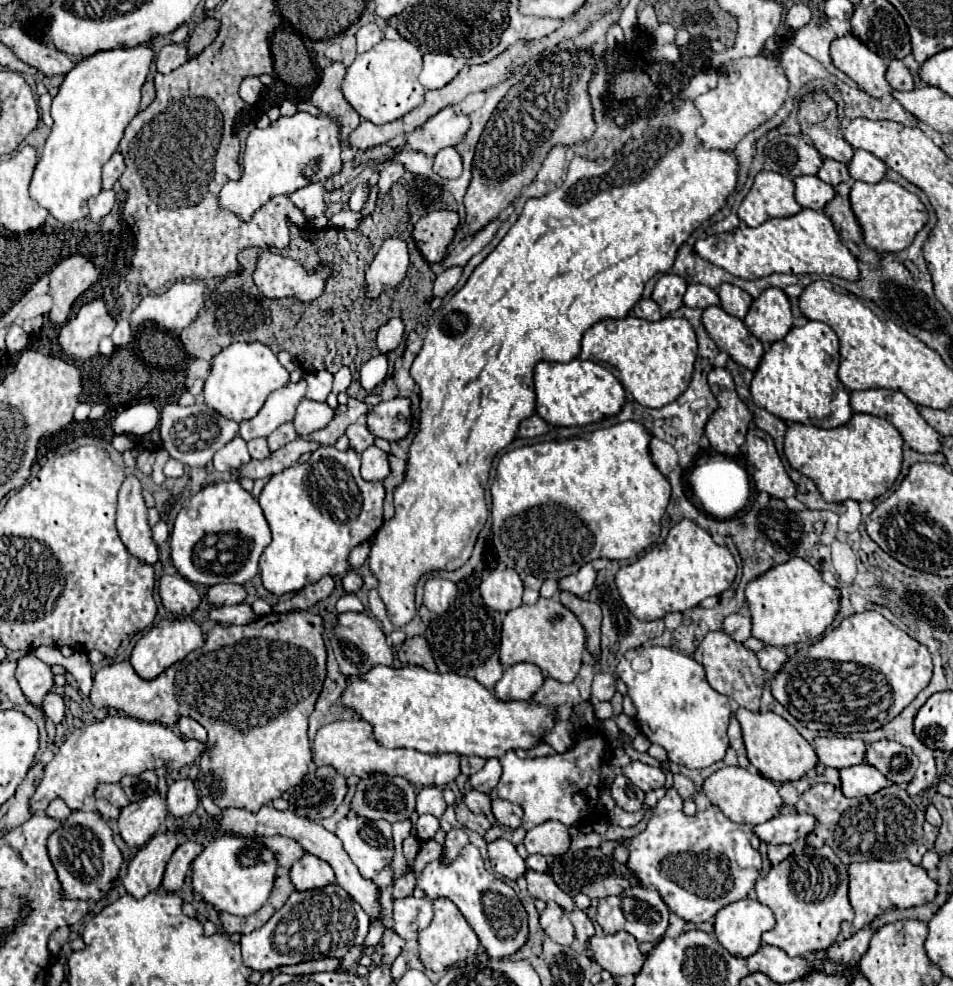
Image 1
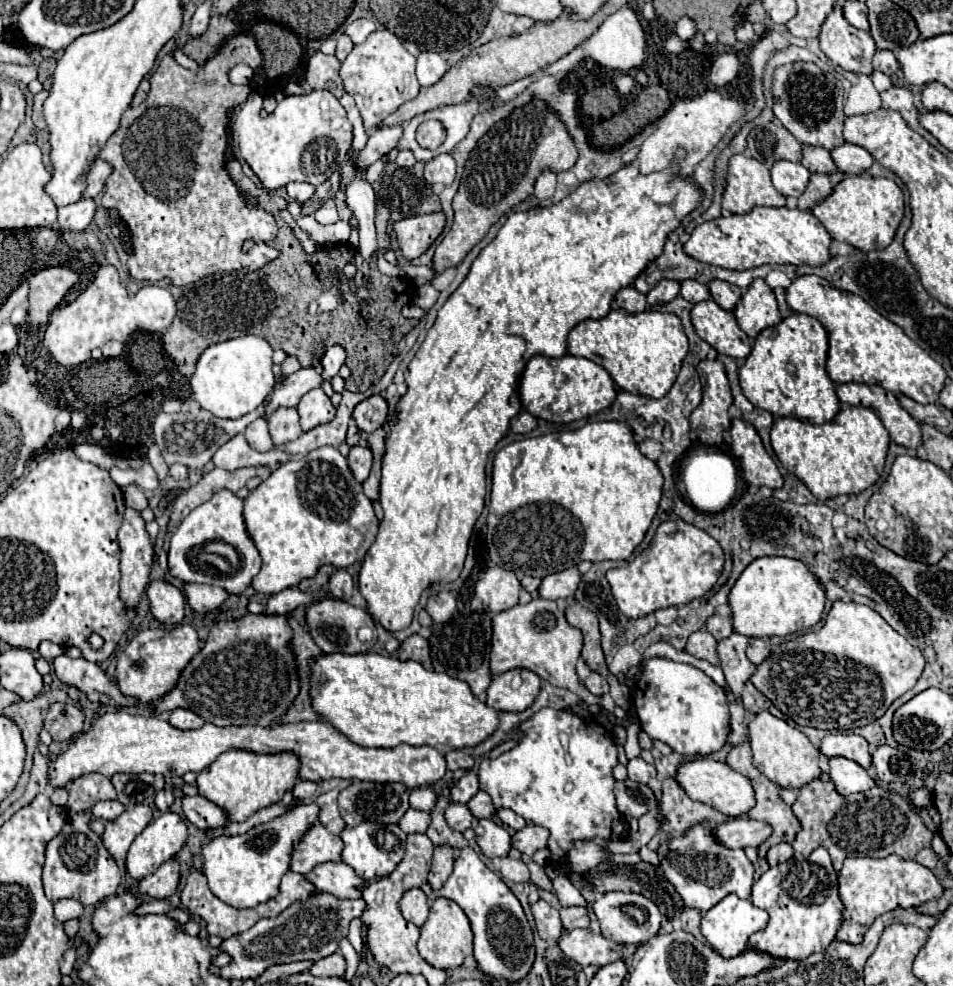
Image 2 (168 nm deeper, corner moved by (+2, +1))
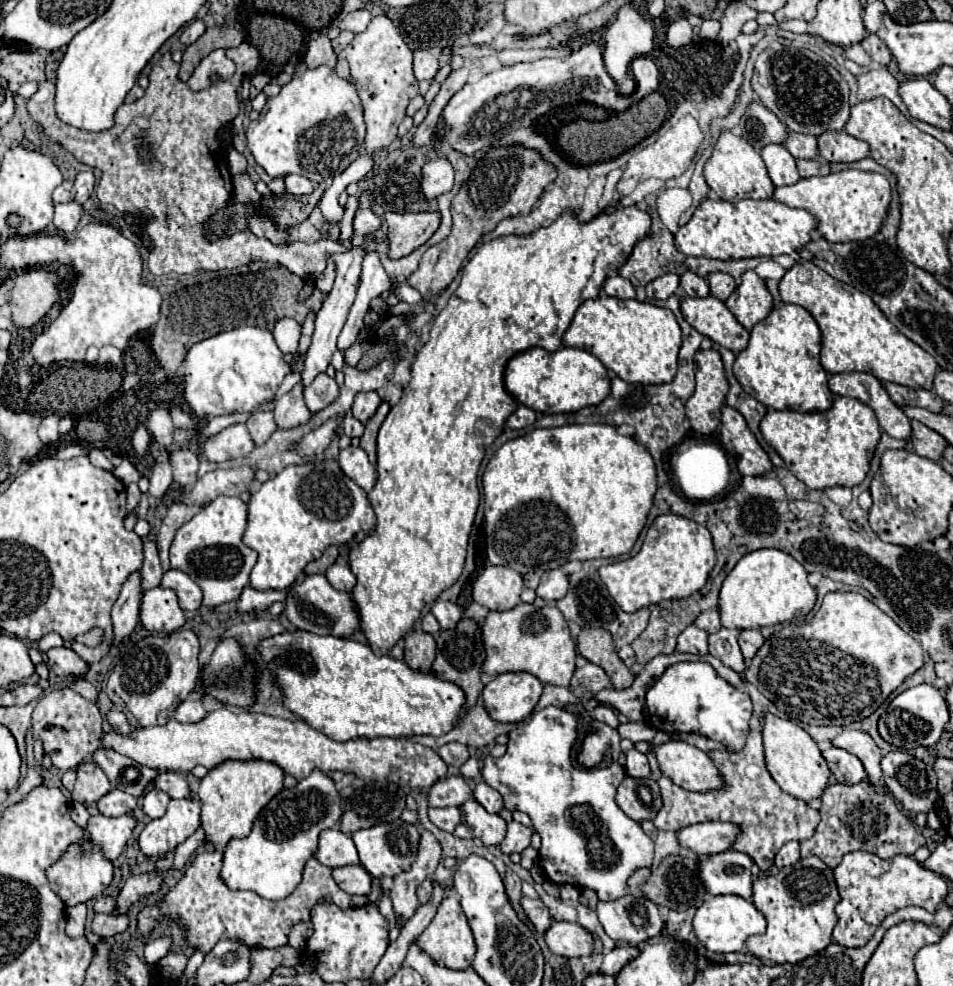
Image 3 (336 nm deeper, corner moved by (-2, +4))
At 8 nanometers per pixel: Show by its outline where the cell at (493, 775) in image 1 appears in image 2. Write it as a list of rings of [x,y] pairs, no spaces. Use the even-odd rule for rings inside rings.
[[[468,770],[452,788],[450,788],[450,802],[454,804],[468,804],[468,800],[480,790],[480,784],[478,784],[478,776],[476,772]]]

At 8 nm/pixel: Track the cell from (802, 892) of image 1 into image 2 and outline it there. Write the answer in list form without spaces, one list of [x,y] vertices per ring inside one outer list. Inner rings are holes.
[[[824,848],[814,850],[810,856],[796,854],[788,862],[766,870],[752,886],[752,904],[766,910],[770,916],[770,922],[764,930],[748,938],[748,946],[752,950],[770,954],[772,958],[780,958],[780,960],[802,960],[814,952],[826,950],[828,944],[836,938],[836,930],[840,928],[842,910],[844,910],[844,904],[838,896],[838,874],[832,868],[830,856]]]

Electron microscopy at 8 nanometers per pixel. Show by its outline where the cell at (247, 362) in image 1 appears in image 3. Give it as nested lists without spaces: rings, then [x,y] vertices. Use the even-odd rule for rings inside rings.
[[[238,327],[228,333],[218,333],[210,339],[204,339],[190,347],[184,359],[186,375],[184,375],[184,399],[198,417],[206,415],[230,415],[236,411],[252,411],[266,399],[272,399],[282,379],[290,373],[290,365],[284,361],[282,351],[278,349],[270,331],[260,327]]]

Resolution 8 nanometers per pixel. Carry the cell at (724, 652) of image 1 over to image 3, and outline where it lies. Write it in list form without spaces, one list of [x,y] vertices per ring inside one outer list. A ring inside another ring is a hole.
[[[696,625],[686,627],[678,637],[678,651],[682,653],[708,653],[708,633],[698,629]]]

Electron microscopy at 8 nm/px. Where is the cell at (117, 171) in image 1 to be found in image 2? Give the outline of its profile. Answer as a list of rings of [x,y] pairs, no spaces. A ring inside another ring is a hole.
[[[94,160],[88,174],[86,174],[86,190],[84,190],[82,198],[96,198],[102,192],[110,172],[112,172],[112,166],[108,162]]]

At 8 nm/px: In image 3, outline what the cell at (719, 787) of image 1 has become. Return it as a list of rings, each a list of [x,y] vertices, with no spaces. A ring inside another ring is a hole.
[[[668,741],[656,747],[656,755],[662,775],[670,777],[682,789],[708,793],[708,791],[720,791],[726,785],[714,761],[704,751],[688,743]]]

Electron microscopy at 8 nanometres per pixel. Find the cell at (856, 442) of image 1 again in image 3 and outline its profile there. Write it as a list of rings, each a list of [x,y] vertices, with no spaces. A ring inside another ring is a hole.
[[[836,397],[832,409],[824,413],[770,409],[760,423],[760,431],[768,445],[784,459],[786,467],[810,489],[820,491],[836,485],[860,485],[870,471],[870,461],[880,441],[876,413],[866,403],[852,397]]]

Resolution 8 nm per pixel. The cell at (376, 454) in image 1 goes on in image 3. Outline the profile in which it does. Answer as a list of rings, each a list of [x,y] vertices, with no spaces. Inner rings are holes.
[[[348,447],[348,449],[342,449],[340,451],[340,457],[338,457],[338,463],[342,467],[342,471],[354,479],[364,491],[372,491],[374,485],[376,485],[376,467],[368,461],[368,455],[362,447]]]

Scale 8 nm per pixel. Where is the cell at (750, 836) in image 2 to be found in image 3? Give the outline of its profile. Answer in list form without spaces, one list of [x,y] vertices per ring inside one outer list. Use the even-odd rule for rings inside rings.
[[[728,821],[698,823],[694,827],[684,827],[678,831],[680,845],[692,849],[696,855],[714,855],[728,851],[740,837],[740,827]]]

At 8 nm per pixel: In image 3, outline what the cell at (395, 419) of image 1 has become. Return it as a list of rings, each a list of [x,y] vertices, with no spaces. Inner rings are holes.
[[[368,391],[368,393],[358,393],[354,397],[354,405],[352,405],[352,415],[360,421],[360,423],[366,423],[374,413],[376,409],[380,407],[382,399],[376,391]]]

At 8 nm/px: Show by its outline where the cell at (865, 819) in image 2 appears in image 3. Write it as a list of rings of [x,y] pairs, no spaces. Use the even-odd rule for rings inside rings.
[[[868,779],[848,787],[842,783],[828,785],[820,797],[820,823],[810,839],[800,843],[802,857],[816,855],[828,867],[838,867],[842,857],[850,851],[868,851],[880,859],[892,859],[894,855],[914,855],[918,847],[926,845],[924,835],[914,827],[904,811],[898,809],[898,803],[892,793],[876,789]]]

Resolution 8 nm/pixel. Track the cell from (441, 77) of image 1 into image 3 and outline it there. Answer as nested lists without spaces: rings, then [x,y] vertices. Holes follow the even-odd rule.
[[[420,49],[414,53],[414,75],[418,81],[432,81],[438,73],[438,57],[432,51]]]

